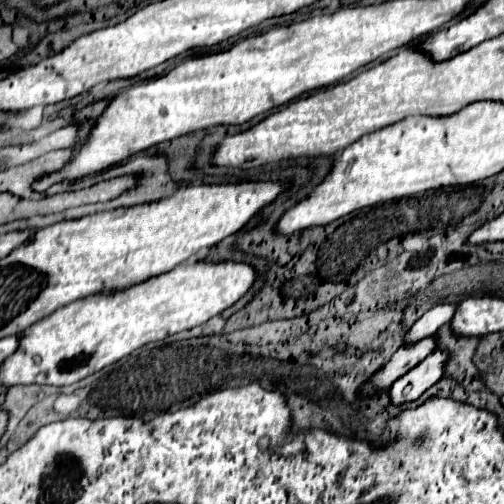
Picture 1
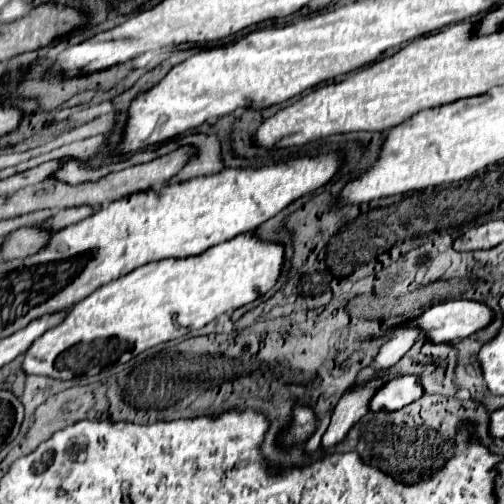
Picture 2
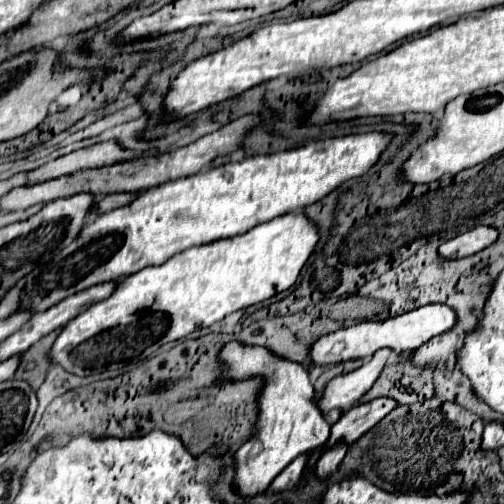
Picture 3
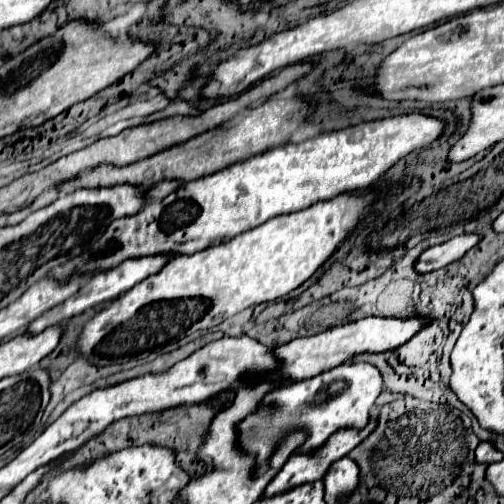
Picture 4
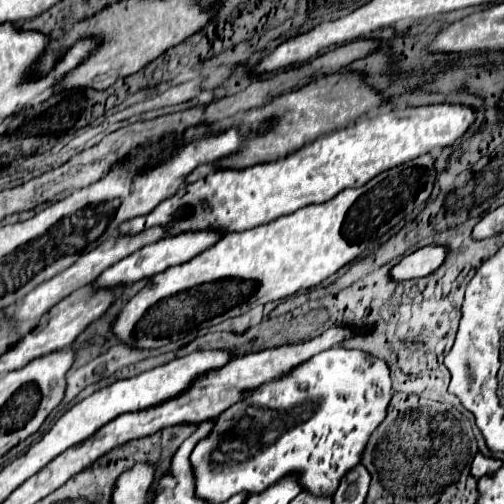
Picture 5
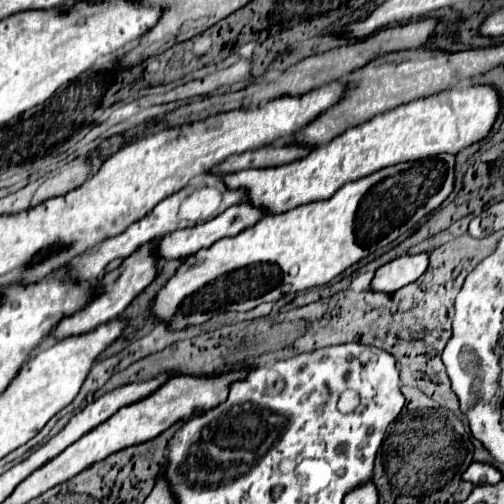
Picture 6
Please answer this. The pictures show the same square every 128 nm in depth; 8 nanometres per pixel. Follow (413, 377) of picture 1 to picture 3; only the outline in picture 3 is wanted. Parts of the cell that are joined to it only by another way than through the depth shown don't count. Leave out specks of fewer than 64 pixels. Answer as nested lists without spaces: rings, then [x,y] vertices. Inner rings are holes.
[[[380,396],[376,400],[370,400],[366,404],[352,406],[330,430],[330,440],[324,446],[332,446],[338,440],[344,440],[346,444],[352,444],[358,440],[364,432],[368,432],[376,422],[380,422],[388,412],[392,412],[392,406],[398,406],[394,398]]]

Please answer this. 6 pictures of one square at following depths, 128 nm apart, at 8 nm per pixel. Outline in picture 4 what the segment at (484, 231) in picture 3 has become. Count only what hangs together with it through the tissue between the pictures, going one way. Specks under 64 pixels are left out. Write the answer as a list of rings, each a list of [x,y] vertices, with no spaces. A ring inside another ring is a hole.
[[[462,234],[454,236],[448,242],[442,242],[438,246],[432,246],[420,254],[414,268],[416,272],[432,272],[438,268],[444,268],[446,264],[452,264],[460,260],[468,250],[472,250],[480,242],[480,234]]]

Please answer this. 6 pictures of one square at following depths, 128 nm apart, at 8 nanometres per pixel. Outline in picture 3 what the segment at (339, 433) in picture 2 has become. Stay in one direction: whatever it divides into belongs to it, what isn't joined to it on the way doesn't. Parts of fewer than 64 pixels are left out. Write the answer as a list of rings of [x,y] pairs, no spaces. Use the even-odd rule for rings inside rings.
[[[336,442],[334,446],[324,448],[324,452],[320,454],[320,458],[316,462],[316,474],[320,478],[326,478],[328,474],[332,474],[338,468],[338,464],[342,462],[342,458],[346,454],[346,448],[348,446],[344,442]]]

